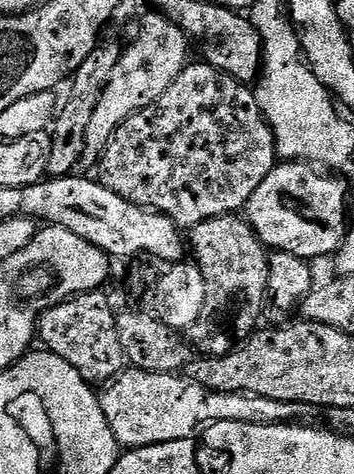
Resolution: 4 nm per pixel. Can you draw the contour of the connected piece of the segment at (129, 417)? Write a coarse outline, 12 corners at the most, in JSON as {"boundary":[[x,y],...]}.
{"boundary":[[126,368],[100,391],[118,447],[215,422],[304,423],[314,407]]}

